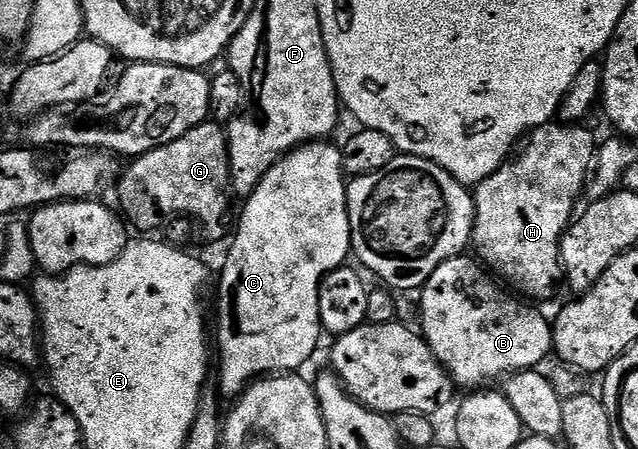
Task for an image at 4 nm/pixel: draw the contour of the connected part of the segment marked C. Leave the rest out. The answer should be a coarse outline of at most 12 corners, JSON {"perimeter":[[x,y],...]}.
{"perimeter":[[332,141],[244,199],[217,286],[222,395],[300,371],[350,261]]}

